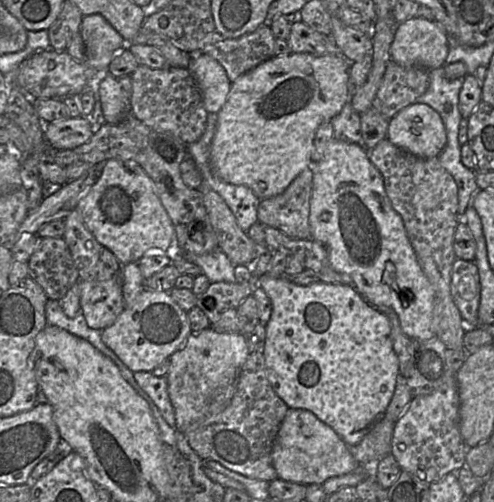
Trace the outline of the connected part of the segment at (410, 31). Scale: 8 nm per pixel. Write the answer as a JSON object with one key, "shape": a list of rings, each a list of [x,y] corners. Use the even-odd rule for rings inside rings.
{"shape":[[[417,16],[397,25],[390,56],[402,66],[432,70],[446,64],[448,50],[448,35],[444,29],[436,21]]]}

